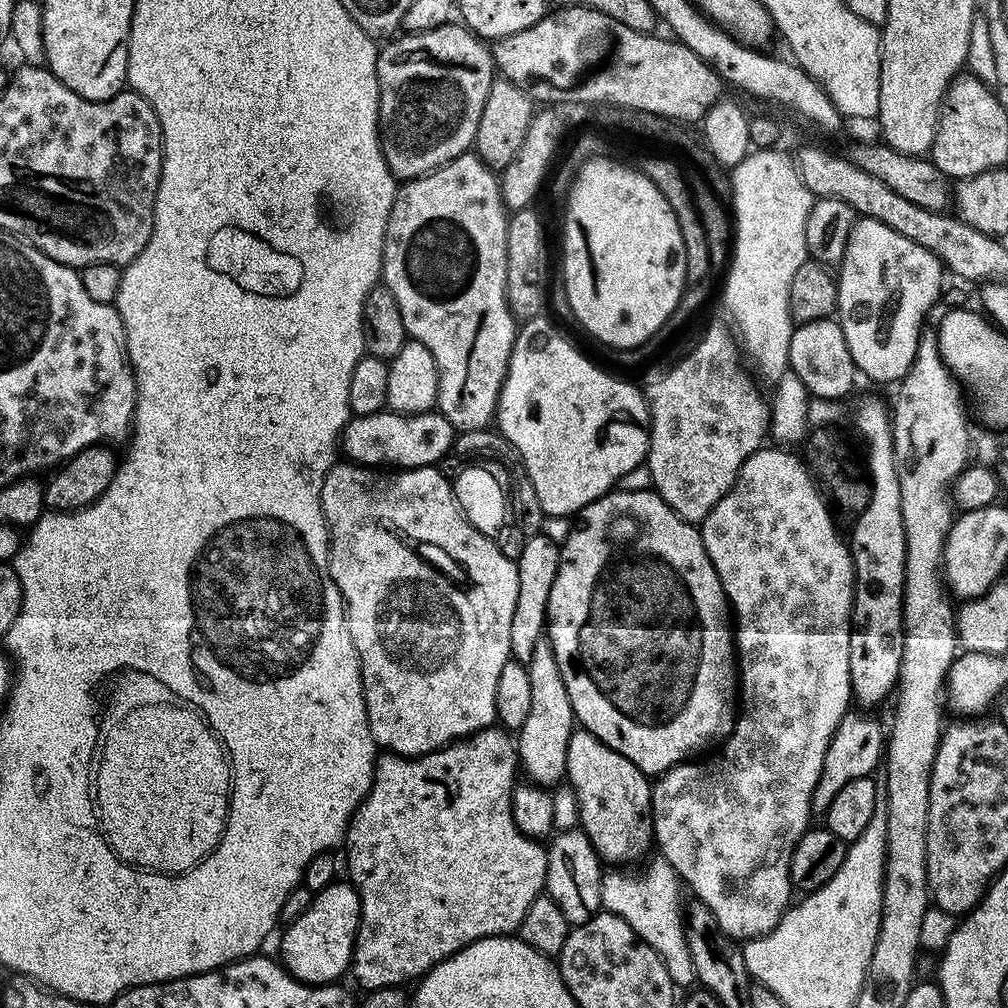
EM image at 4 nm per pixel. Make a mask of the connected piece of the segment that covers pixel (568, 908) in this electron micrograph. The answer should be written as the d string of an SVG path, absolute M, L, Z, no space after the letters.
M583 830L557 831L551 837L550 843L546 848L548 853L548 869L544 879L546 895L554 898L554 902L558 902L562 914L566 914L569 925L585 924L602 908L600 902L602 861Z

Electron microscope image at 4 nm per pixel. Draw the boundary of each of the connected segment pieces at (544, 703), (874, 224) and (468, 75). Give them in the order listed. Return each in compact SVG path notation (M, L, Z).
M542 638L538 646L534 646L532 660L527 665L530 674L530 715L518 729L518 764L531 783L556 786L566 776L566 750L574 731L570 698L566 694L566 682L562 682L554 650L547 639Z
M857 219L846 246L846 254L838 265L836 312L853 362L863 375L865 372L870 379L877 380L880 384L903 380L916 357L920 337L925 331L924 319L927 318L932 303L940 296L944 276L946 277L944 265L926 246L918 246L910 242L910 238L902 238L898 230L890 230L890 226L877 220Z
M447 22L434 29L402 36L385 48L383 45L376 58L380 87L380 149L386 166L400 182L425 176L475 145L479 119L494 81L494 61L489 45L468 31L463 23Z

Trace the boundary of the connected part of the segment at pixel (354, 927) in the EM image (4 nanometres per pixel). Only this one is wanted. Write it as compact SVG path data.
M333 882L313 895L308 909L284 929L279 959L289 974L303 984L331 984L349 971L356 931L360 929L360 895L351 883Z

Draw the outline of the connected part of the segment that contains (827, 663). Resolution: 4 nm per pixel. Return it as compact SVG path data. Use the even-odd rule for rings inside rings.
M762 446L758 451L743 466L740 471L736 473L736 480L732 484L732 488L729 492L724 495L723 498L716 505L712 507L712 513L702 521L702 527L699 529L700 536L704 539L704 545L706 546L706 554L710 558L710 562L714 566L714 570L718 574L718 578L722 582L724 587L724 595L728 597L728 602L731 611L734 613L734 648L738 653L738 708L739 712L736 718L736 725L733 726L731 734L726 737L726 739L719 745L720 748L717 750L713 756L705 755L703 758L693 759L691 762L685 762L682 764L675 764L673 768L668 769L667 772L663 773L652 784L652 831L654 833L654 844L658 849L660 847L659 855L666 862L670 862L670 866L675 870L677 876L680 877L681 881L685 885L688 884L692 887L692 896L695 899L700 900L706 906L710 906L710 910L714 914L714 918L718 918L718 926L722 926L722 930L726 935L732 937L733 940L737 942L747 942L756 939L758 936L767 936L770 930L774 930L774 926L778 926L778 922L784 917L784 913L788 911L790 907L790 901L792 892L794 893L794 885L792 879L790 878L790 858L792 857L792 851L796 849L796 843L800 841L801 836L808 831L810 827L810 821L808 821L808 816L813 813L812 811L812 791L814 786L818 782L820 777L820 771L822 770L822 762L826 758L826 750L830 746L832 741L832 736L836 732L836 727L842 722L842 718L847 716L850 711L850 705L853 703L854 697L852 695L852 679L850 678L850 634L852 633L852 594L854 591L854 565L852 563L852 554L849 545L840 537L840 532L836 529L837 521L834 519L833 509L830 507L829 501L825 499L822 495L821 489L818 487L815 480L812 479L812 473L808 470L808 465L804 463L803 459L799 455L796 456L795 451L785 450L780 446ZM760 810L760 822L764 825L764 834L762 836L764 843L760 846L760 853L757 854L756 859L748 858L745 860L742 857L742 852L740 849L736 848L730 852L730 842L738 842L742 838L742 826L744 824L743 816L748 813L756 814Z

